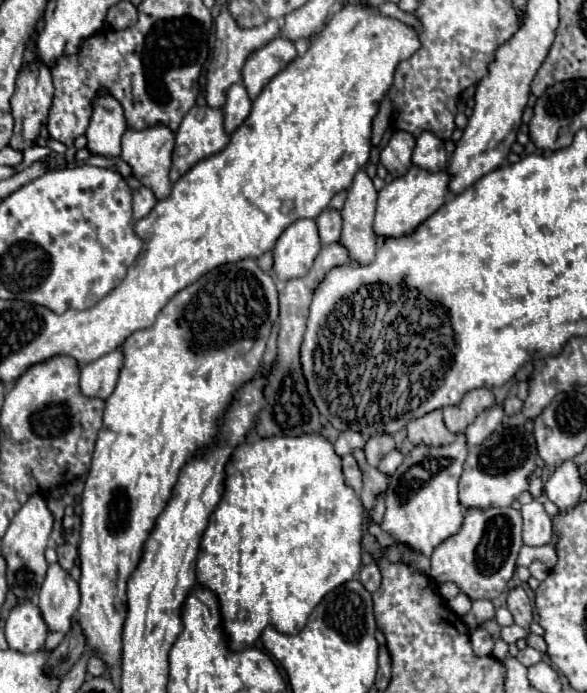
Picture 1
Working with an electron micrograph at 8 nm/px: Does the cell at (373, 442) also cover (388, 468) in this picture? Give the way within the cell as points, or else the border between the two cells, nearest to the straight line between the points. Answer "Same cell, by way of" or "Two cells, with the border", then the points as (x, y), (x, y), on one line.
Two cells, with the border (376, 467), (378, 466), (378, 463), (380, 463), (380, 461), (386, 455), (388, 455), (388, 453), (391, 453), (397, 447)

